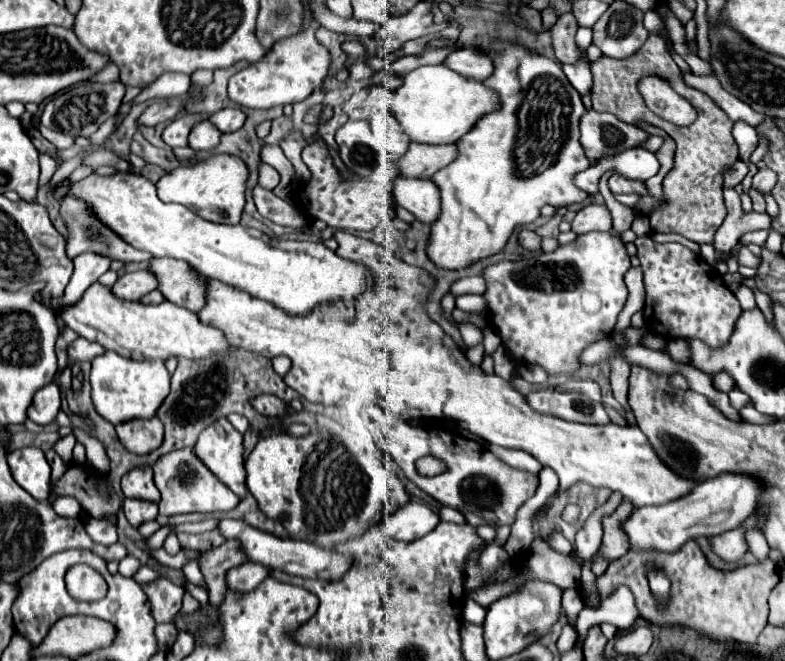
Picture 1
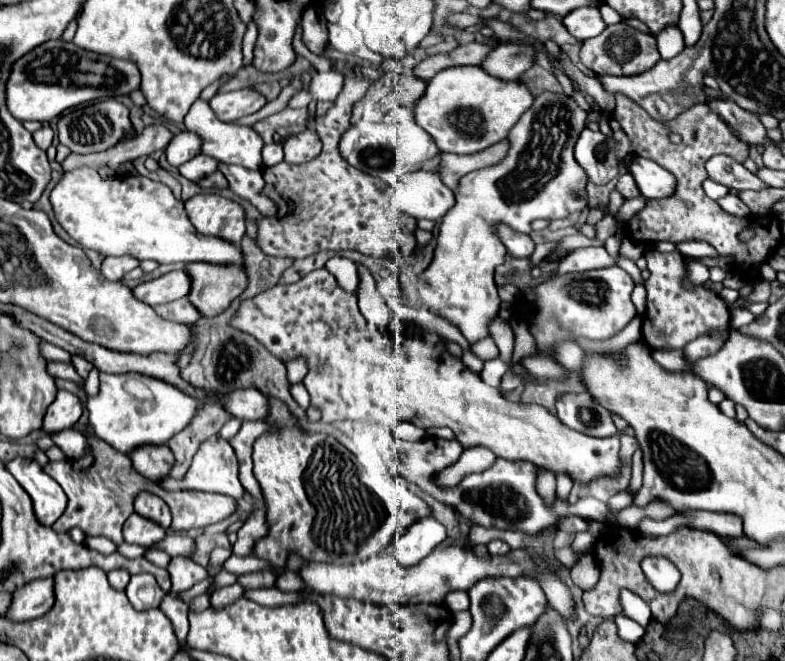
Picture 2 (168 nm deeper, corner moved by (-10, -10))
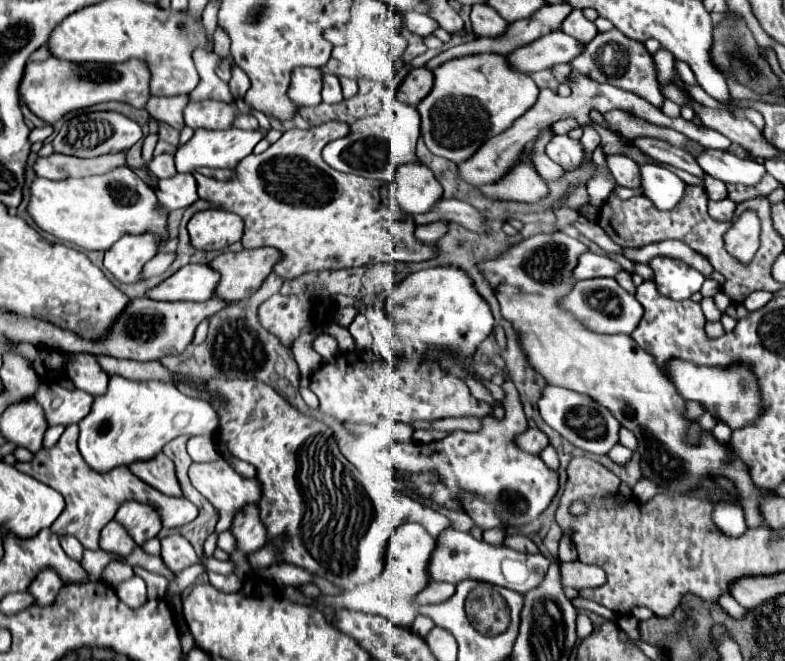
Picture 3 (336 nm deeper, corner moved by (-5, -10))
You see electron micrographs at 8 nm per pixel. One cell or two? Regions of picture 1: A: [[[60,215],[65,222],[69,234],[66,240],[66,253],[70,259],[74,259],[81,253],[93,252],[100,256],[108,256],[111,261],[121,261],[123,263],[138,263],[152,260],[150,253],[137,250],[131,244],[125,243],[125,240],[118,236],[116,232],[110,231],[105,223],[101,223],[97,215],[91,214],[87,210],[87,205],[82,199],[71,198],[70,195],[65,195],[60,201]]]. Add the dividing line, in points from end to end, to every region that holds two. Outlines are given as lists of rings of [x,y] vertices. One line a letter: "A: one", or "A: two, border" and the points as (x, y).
A: one

